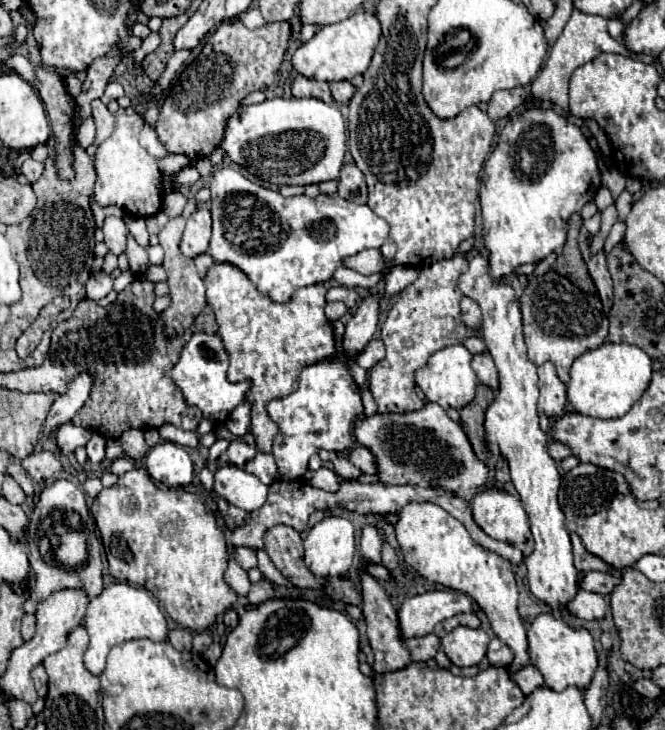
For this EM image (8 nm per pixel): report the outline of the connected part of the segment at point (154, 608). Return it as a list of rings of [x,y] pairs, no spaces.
[[[110,584],[102,590],[100,596],[92,598],[86,610],[84,628],[90,634],[90,644],[84,654],[84,664],[92,674],[100,674],[106,666],[106,656],[114,644],[134,640],[134,638],[150,638],[154,642],[162,642],[168,636],[166,618],[160,612],[158,604],[148,596],[142,588],[130,586],[130,584]]]

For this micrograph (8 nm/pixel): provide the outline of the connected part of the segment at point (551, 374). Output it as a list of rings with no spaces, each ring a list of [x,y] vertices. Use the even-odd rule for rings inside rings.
[[[546,362],[546,364],[538,366],[538,388],[540,388],[538,410],[548,414],[550,418],[564,414],[566,384],[558,378],[554,364]]]

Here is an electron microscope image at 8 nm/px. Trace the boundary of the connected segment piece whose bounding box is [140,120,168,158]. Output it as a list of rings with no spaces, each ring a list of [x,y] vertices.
[[[144,120],[144,126],[142,126],[142,132],[140,132],[140,144],[146,148],[146,152],[150,152],[150,156],[154,156],[154,158],[162,158],[162,156],[166,156],[168,152],[166,152],[166,148],[164,148],[164,144],[156,138],[156,132],[154,132],[154,128]]]

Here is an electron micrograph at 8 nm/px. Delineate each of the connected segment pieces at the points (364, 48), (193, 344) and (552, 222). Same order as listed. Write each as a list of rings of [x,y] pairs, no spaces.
[[[356,12],[354,16],[338,22],[322,26],[312,40],[302,44],[292,56],[292,66],[298,74],[312,80],[352,80],[356,74],[364,74],[370,66],[374,48],[380,40],[380,22],[370,12]]]
[[[198,332],[188,340],[188,344],[182,348],[178,364],[170,370],[170,378],[182,390],[186,404],[200,408],[204,418],[216,426],[224,424],[230,412],[244,402],[244,394],[250,388],[250,382],[238,382],[238,384],[228,382],[226,370],[228,370],[228,354],[222,346],[220,336],[218,334],[210,336],[204,332]]]
[[[528,108],[512,116],[500,132],[498,144],[484,162],[482,170],[480,206],[486,230],[484,242],[490,252],[490,276],[502,278],[516,266],[536,264],[540,262],[540,258],[556,252],[566,242],[568,218],[574,212],[580,212],[582,206],[596,196],[600,186],[602,182],[596,154],[582,130],[566,116],[558,114],[552,108]]]

